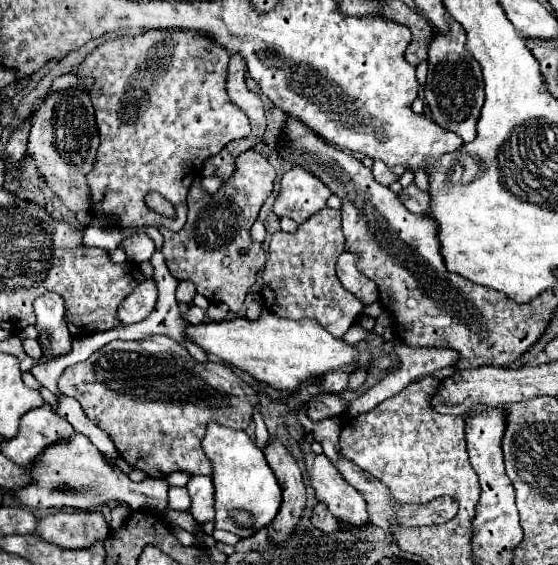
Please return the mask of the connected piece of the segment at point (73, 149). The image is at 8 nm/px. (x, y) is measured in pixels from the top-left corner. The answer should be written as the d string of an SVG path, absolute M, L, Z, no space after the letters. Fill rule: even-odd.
M60 90L48 96L32 114L32 134L28 140L28 154L34 158L38 176L46 186L66 204L70 212L88 210L86 174L98 150L98 130L94 108L84 90Z

